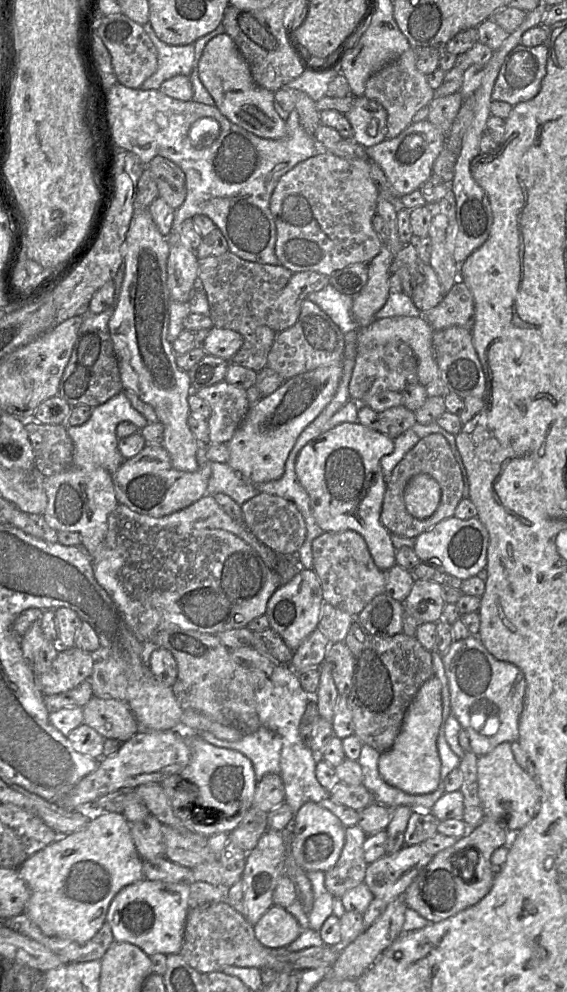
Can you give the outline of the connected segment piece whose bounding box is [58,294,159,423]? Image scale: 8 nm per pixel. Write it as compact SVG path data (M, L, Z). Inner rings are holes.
M114 294L112 305L105 311L99 314L87 312L82 315L83 323L78 330L71 358L62 375L58 396L64 399L72 408L79 405L94 408L124 392L132 406L145 417L148 423L157 423L159 420L153 407L142 401L133 391L124 391L123 389L118 359L109 332L109 321L114 313L113 306L116 298L117 294Z

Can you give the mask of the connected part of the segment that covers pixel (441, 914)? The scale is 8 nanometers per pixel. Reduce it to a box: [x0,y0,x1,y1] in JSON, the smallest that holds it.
[403,838,495,923]

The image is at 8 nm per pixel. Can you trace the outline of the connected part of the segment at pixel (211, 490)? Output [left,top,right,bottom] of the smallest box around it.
[207,462,259,506]

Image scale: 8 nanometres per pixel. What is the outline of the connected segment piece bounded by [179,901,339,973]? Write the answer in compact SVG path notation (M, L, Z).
M223 901L189 908L179 954L192 968L201 973L222 971L227 966L293 972L317 968L331 969L338 958L339 949L329 946L311 947L301 951L267 948L257 940L254 926L246 917L237 912L227 901Z

